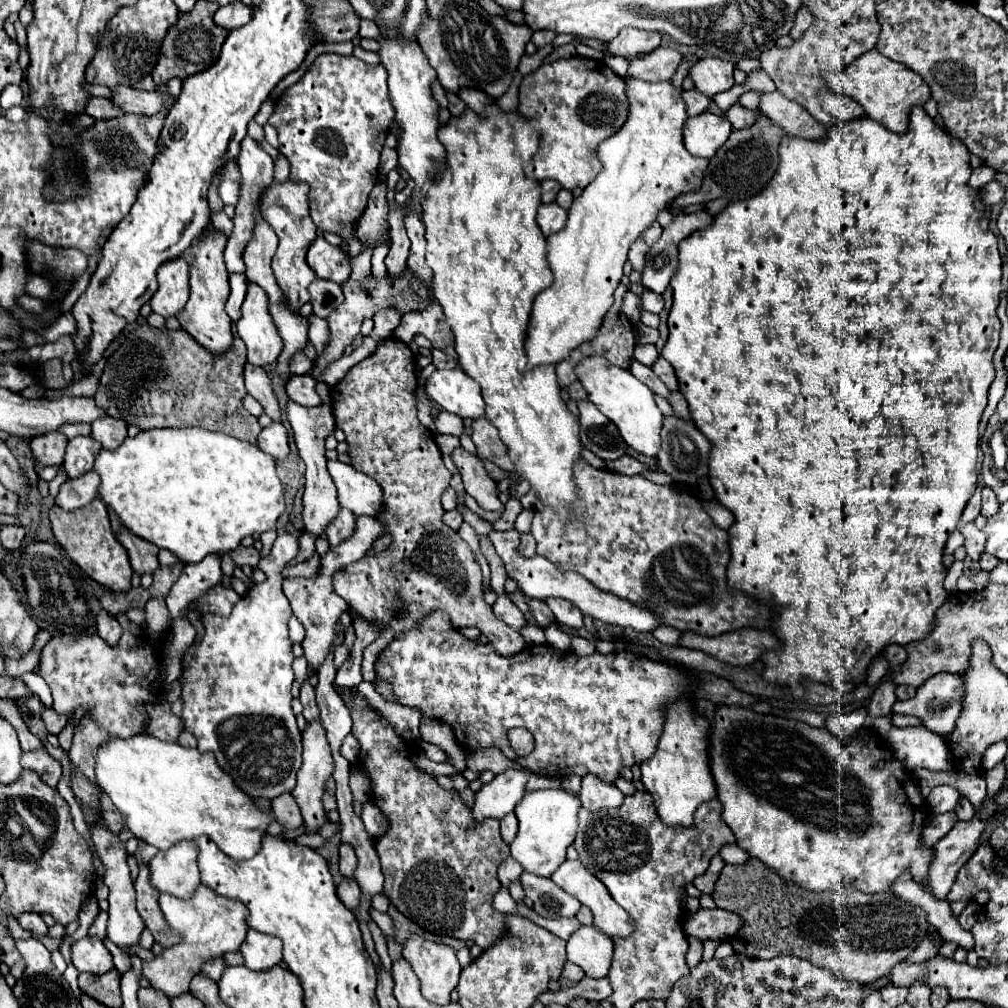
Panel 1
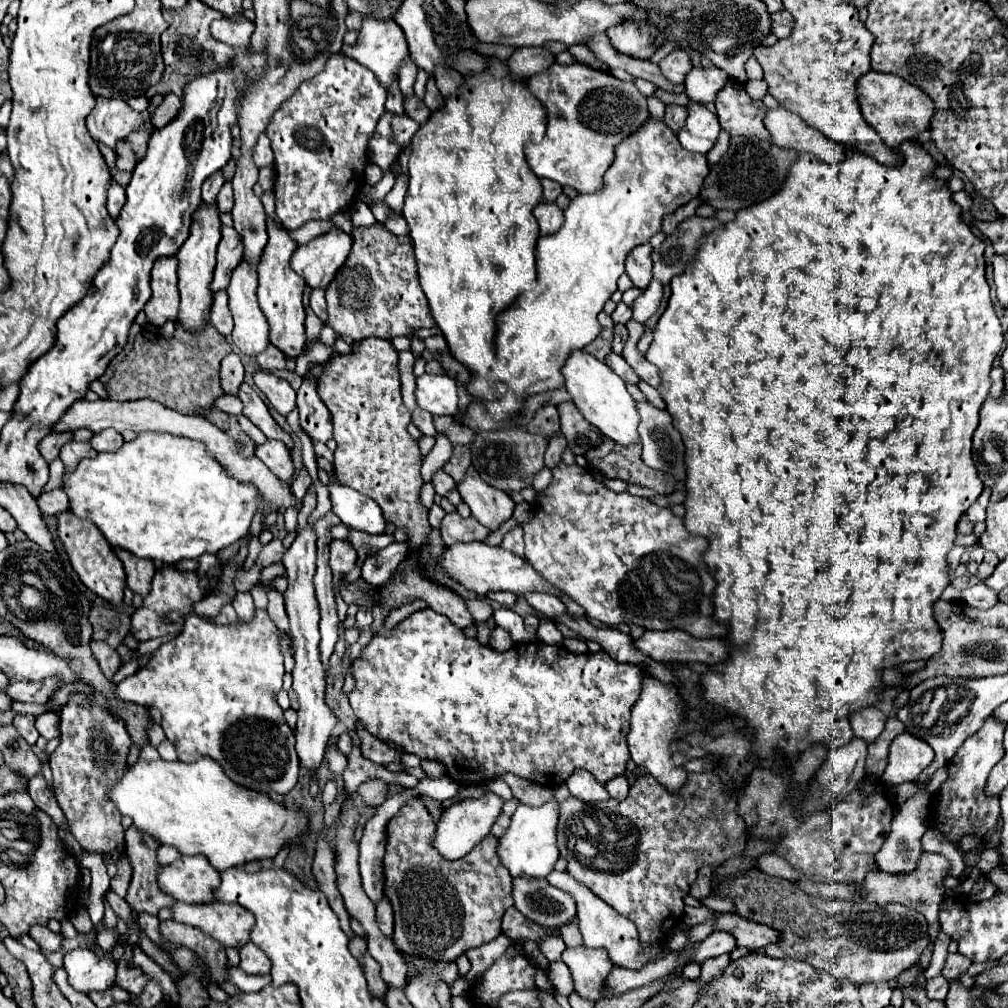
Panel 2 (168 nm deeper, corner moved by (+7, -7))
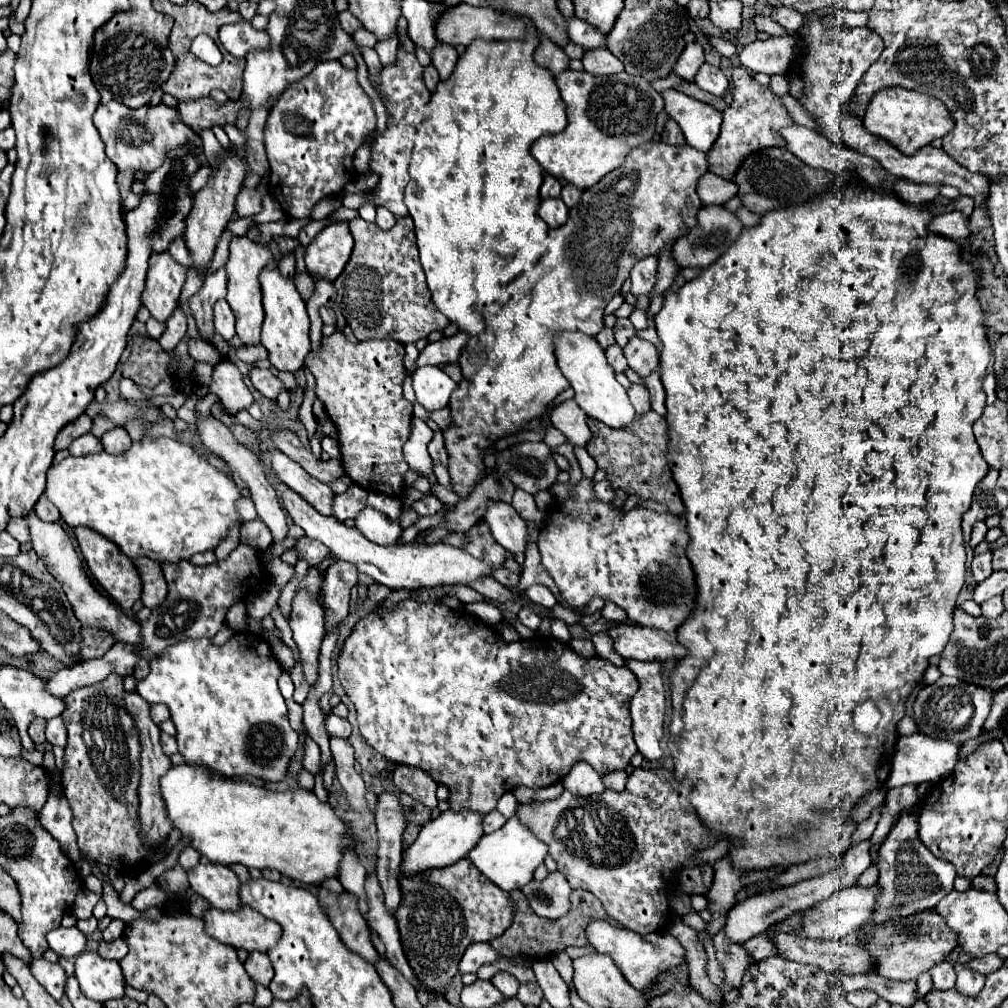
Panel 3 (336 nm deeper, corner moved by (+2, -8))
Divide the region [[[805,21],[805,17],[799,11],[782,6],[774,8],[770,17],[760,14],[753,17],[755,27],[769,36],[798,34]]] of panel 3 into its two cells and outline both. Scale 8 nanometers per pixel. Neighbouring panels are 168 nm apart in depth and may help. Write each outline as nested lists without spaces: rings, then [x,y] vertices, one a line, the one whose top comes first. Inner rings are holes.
[[[782,6],[773,9],[770,19],[773,19],[780,27],[783,27],[784,31],[787,31],[787,34],[800,33],[802,25],[806,21],[805,17],[799,11]]]
[[[755,15],[753,17],[753,23],[759,31],[764,31],[769,36],[787,35],[787,31],[784,31],[783,27],[780,27],[776,21],[773,21],[773,19],[765,15]]]

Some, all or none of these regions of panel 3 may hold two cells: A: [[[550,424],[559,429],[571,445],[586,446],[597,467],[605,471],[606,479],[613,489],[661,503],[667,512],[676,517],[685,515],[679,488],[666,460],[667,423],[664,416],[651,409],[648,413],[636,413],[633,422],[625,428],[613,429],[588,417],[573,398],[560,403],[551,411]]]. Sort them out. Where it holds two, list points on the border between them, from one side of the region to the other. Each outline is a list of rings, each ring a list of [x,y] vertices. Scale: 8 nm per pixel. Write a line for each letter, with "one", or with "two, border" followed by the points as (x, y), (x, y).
A: two, border (588, 417), (586, 424), (590, 431), (590, 437), (585, 443), (586, 445)

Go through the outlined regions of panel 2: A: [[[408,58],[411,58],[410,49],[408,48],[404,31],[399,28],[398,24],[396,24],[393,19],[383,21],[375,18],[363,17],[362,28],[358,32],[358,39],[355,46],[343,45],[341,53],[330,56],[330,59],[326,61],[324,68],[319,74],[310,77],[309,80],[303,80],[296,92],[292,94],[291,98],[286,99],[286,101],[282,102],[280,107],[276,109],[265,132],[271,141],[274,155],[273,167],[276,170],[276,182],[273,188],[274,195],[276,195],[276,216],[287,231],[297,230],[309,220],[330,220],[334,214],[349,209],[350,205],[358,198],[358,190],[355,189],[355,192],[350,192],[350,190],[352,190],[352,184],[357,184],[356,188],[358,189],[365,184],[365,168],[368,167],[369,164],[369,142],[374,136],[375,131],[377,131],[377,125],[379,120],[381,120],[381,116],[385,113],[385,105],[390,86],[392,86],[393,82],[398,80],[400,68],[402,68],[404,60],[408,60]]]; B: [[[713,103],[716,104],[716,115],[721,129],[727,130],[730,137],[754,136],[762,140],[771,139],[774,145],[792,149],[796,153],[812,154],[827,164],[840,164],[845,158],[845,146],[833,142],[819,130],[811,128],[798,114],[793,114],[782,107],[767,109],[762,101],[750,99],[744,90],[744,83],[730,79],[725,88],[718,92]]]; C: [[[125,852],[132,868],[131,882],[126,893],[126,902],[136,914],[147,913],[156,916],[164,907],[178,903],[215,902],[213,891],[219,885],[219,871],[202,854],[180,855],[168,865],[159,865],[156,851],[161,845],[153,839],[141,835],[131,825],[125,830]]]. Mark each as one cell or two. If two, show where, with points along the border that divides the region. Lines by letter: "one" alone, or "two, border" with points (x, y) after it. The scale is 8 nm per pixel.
A: two, border (341, 52), (367, 67), (387, 91)
B: two, border (767, 109), (763, 117), (763, 125), (771, 138)
C: two, border (158, 864), (154, 873), (157, 885), (174, 901)

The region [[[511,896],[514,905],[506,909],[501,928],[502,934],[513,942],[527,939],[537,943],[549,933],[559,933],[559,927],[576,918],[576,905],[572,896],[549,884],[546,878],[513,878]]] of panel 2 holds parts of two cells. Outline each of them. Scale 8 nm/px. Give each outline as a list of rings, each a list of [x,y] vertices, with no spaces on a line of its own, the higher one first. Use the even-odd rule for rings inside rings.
[[[513,878],[511,896],[514,907],[539,926],[557,928],[576,918],[572,896],[549,884],[546,878]]]
[[[514,905],[506,909],[501,928],[502,934],[509,937],[513,942],[527,939],[527,941],[537,943],[540,938],[549,935],[549,933],[559,933],[559,927],[548,929],[535,924],[532,920],[527,920],[526,916],[523,916]]]

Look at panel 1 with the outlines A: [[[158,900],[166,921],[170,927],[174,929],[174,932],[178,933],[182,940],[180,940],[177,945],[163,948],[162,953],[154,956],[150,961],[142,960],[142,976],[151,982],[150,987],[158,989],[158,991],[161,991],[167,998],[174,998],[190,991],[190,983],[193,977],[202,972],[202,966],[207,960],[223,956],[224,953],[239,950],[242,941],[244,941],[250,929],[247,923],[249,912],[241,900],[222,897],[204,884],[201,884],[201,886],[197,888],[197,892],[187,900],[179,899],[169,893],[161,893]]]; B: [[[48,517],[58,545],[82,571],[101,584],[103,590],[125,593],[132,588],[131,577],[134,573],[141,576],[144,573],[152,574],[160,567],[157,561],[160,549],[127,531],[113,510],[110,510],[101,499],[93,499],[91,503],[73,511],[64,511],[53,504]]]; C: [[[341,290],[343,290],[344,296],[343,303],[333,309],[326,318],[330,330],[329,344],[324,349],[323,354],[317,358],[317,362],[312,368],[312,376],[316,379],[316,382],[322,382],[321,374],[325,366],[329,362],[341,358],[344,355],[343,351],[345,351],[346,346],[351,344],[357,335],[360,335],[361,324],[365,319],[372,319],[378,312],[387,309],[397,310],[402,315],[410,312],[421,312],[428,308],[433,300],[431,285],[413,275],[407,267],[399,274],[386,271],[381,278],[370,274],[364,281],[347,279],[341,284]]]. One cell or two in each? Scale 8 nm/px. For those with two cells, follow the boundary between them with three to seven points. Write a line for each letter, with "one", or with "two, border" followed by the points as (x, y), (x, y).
A: one
B: two, border (109, 509), (107, 511), (112, 534), (126, 551), (130, 566), (134, 572)
C: one

